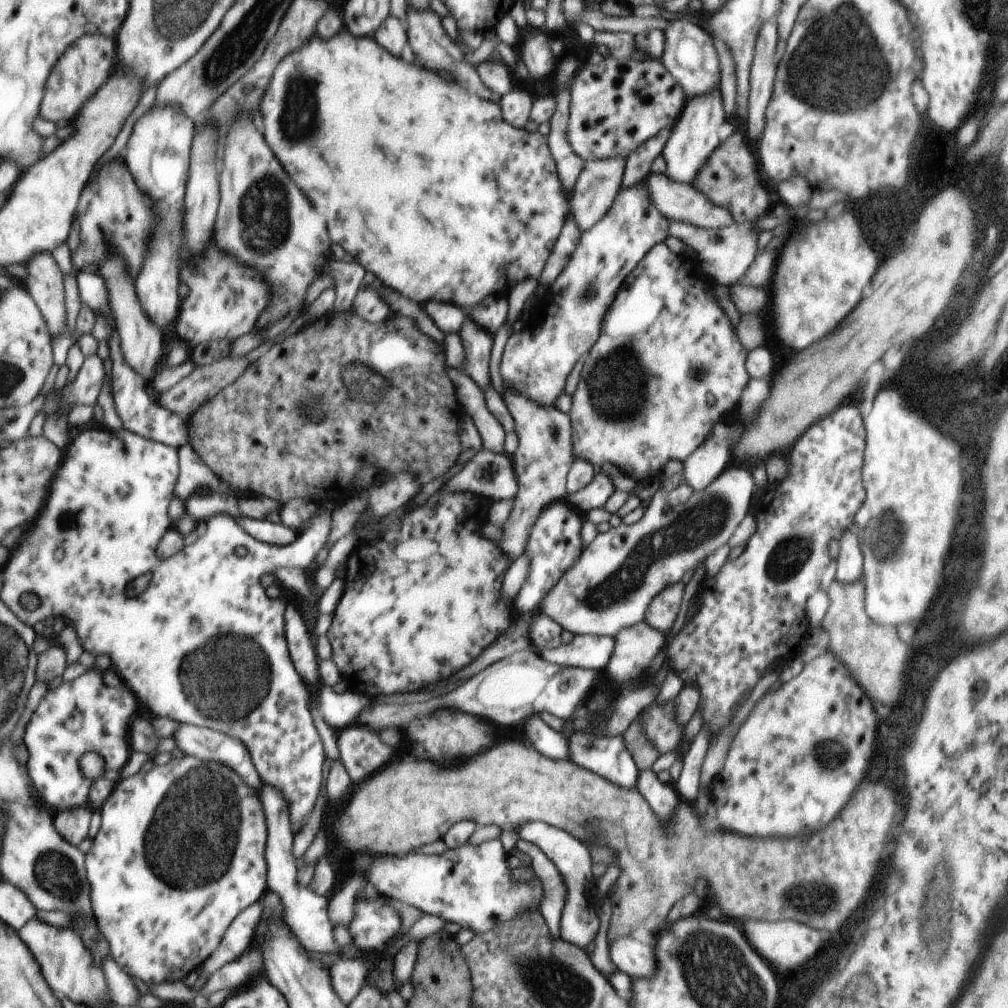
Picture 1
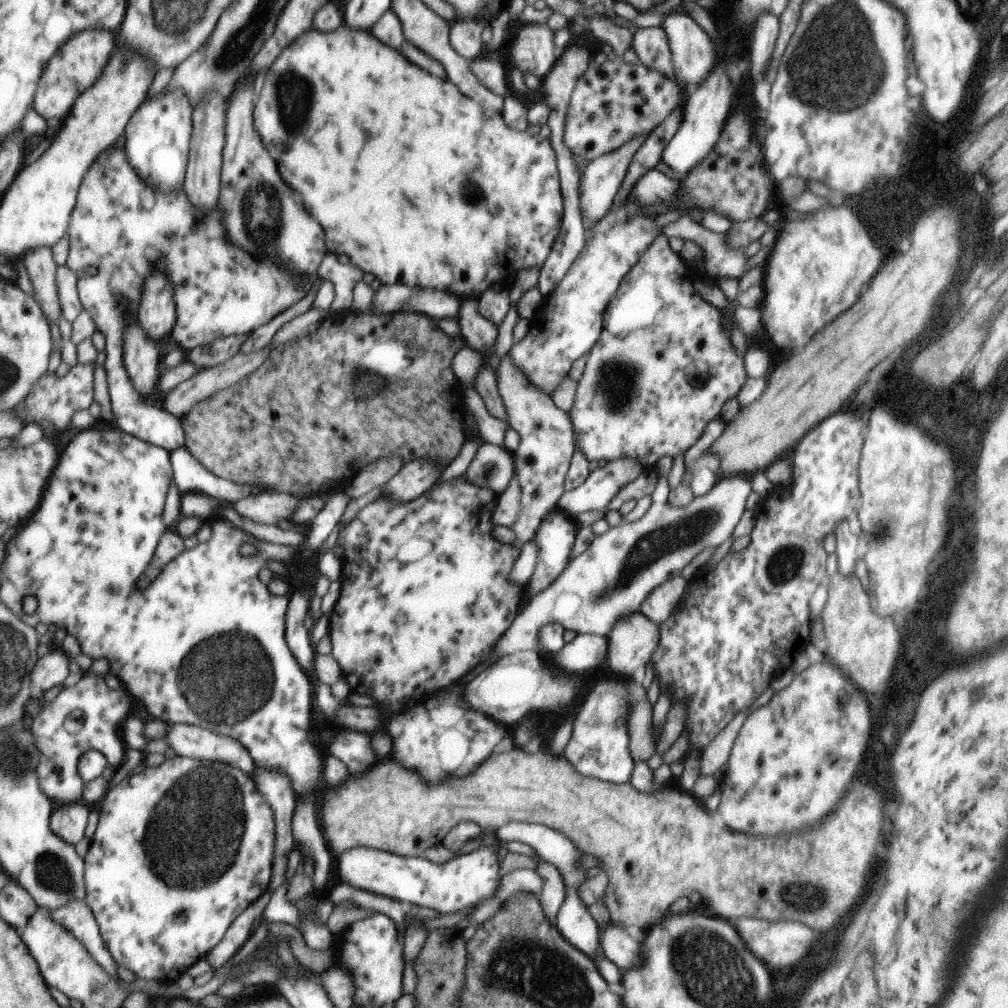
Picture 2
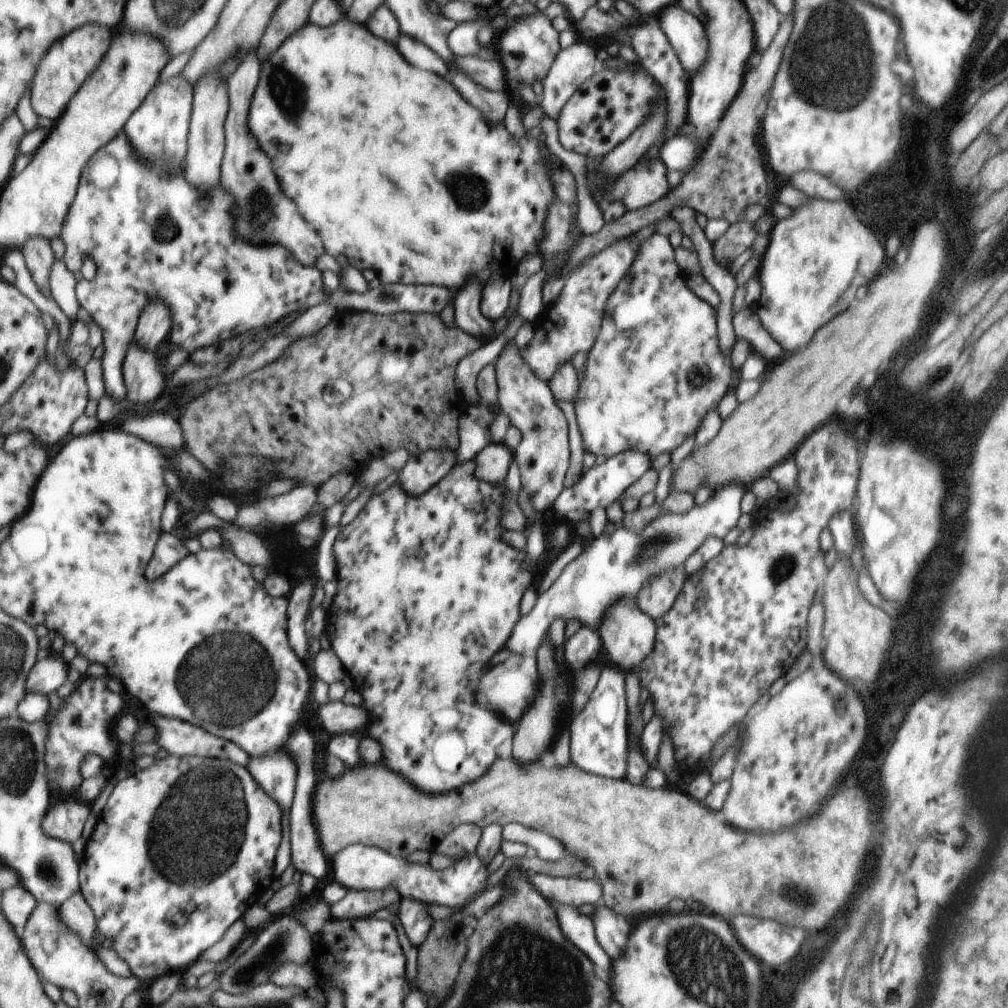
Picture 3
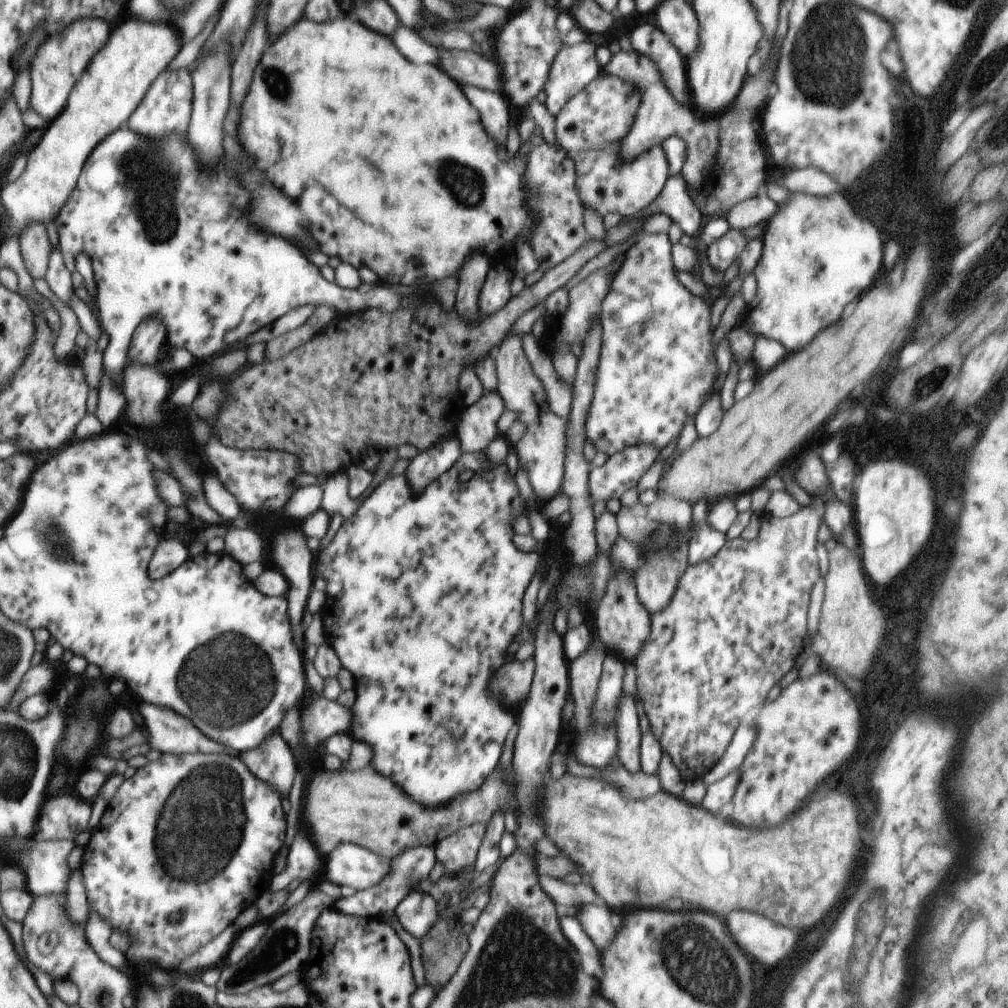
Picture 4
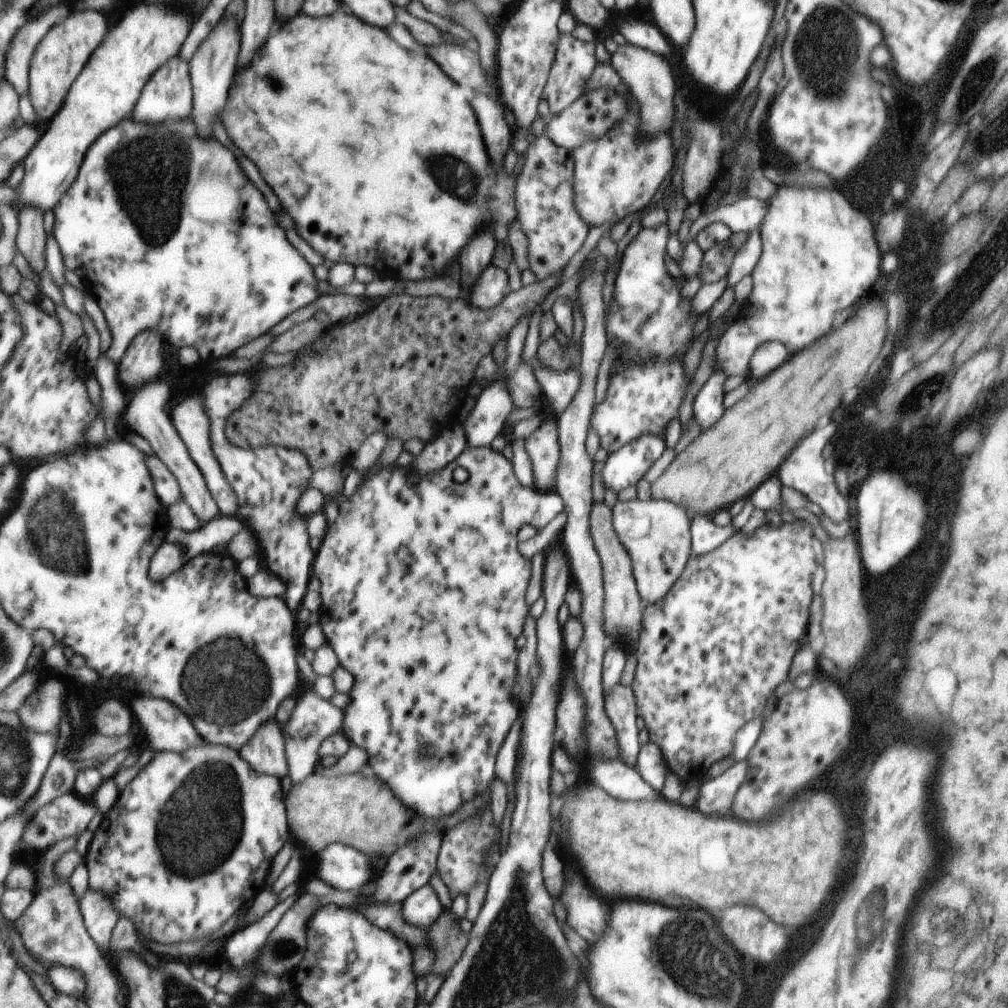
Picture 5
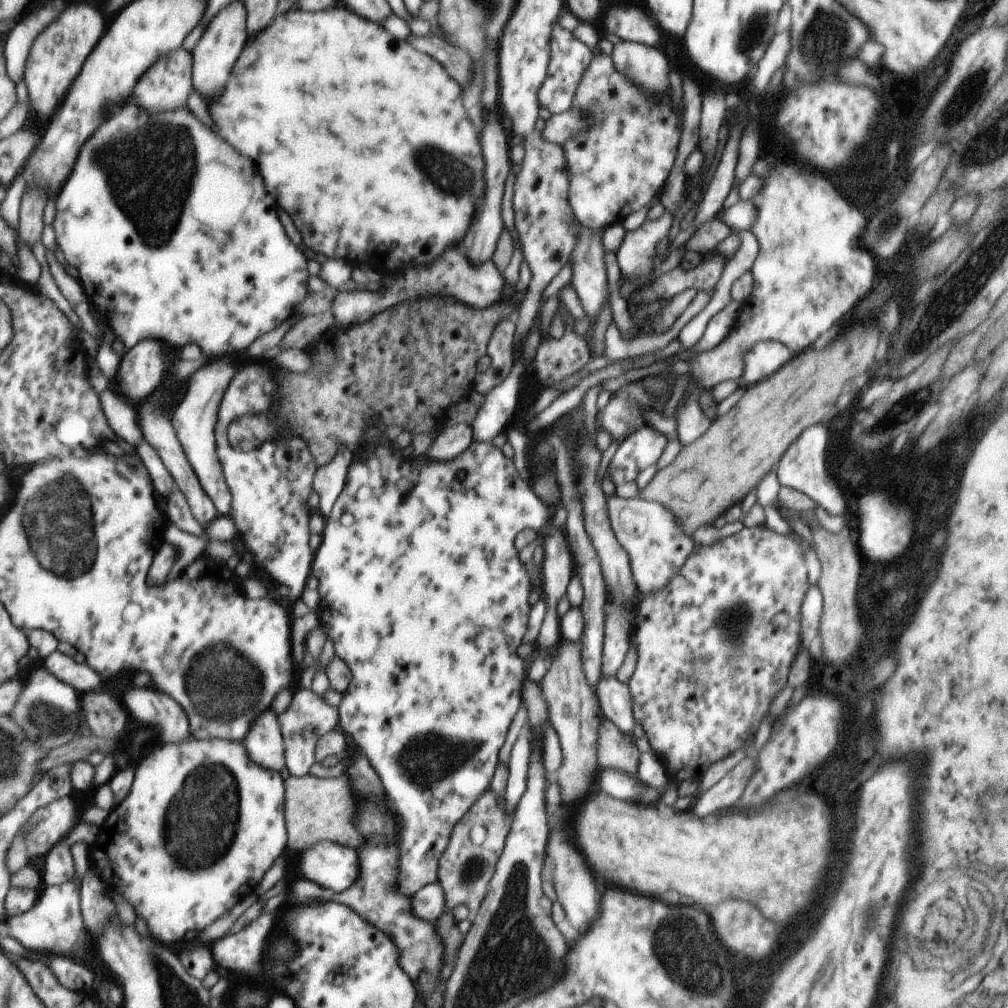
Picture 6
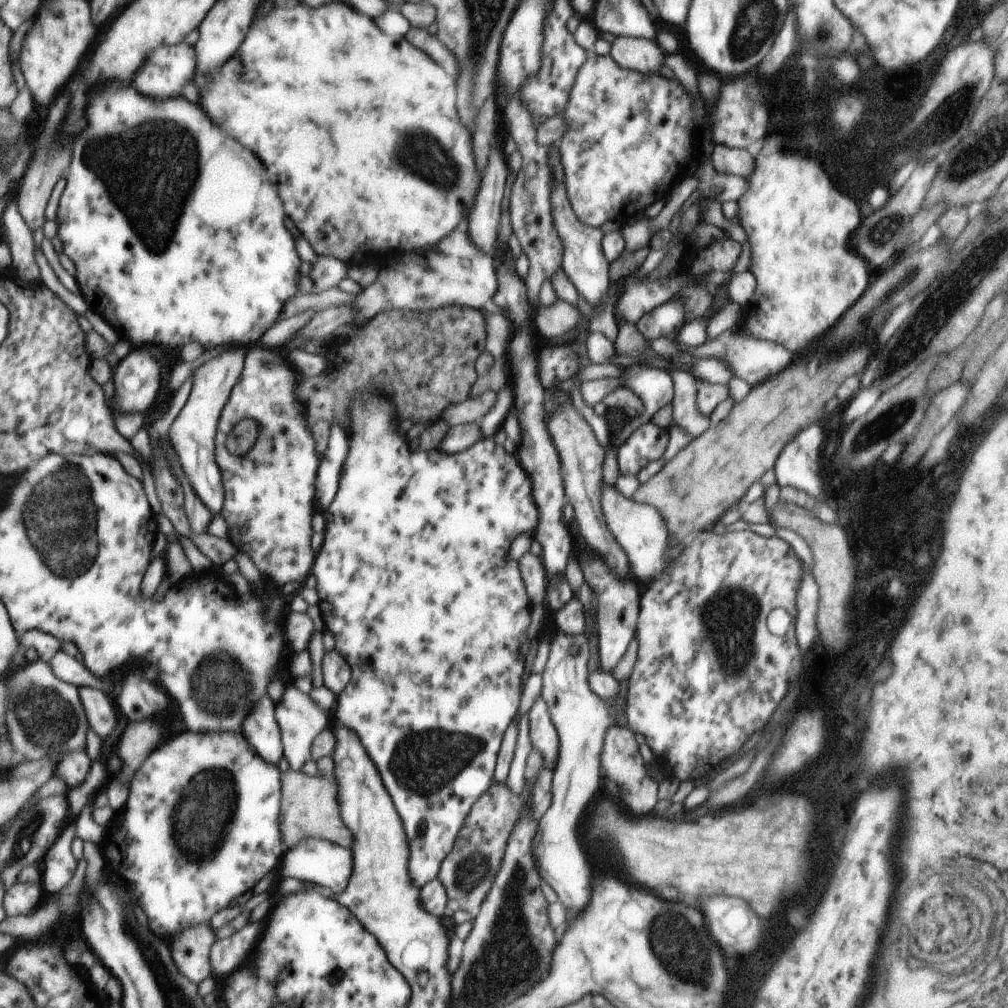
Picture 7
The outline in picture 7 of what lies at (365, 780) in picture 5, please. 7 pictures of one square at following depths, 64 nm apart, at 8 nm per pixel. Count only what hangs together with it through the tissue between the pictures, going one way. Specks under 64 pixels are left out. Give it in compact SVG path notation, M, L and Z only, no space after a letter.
M292 769L283 772L281 780L283 780L283 838L285 838L287 848L293 850L293 846L297 846L299 842L307 842L313 838L327 838L331 842L351 848L353 834L341 820L335 782L325 780L321 776L313 778Z

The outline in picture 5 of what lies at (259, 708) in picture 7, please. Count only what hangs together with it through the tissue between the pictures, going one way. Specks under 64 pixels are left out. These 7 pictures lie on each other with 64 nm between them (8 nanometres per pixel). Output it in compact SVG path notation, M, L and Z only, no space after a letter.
M271 718L269 722L265 722L265 726L261 726L261 730L257 730L257 736L247 746L243 746L239 754L259 774L277 776L279 780L282 780L284 776L290 776L287 742L281 725L276 718Z

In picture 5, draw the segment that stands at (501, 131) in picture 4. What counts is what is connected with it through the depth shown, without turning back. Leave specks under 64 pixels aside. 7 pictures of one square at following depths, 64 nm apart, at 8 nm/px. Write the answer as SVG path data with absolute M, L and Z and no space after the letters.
M489 93L477 94L473 102L473 110L477 110L477 118L481 118L481 130L485 130L485 146L489 146L489 162L493 168L501 168L503 156L509 148L512 134L503 118L503 104L493 102Z

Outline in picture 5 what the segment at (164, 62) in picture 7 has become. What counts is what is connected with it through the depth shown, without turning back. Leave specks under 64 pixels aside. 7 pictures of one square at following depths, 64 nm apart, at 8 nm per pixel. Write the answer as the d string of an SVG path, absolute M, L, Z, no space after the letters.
M181 56L173 58L171 62L167 62L165 66L161 66L161 70L157 74L153 74L153 78L147 82L139 102L137 102L136 110L133 112L132 119L135 122L143 122L143 124L165 124L171 120L187 120L192 117L194 110L194 89L190 62L185 62Z

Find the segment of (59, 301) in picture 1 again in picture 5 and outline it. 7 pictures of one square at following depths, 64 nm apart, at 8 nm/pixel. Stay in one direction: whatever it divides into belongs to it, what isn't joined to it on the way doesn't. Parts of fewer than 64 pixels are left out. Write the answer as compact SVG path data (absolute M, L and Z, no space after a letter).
M23 208L19 213L20 230L17 236L17 247L20 255L26 259L35 273L48 268L45 259L45 226L43 212L35 208Z

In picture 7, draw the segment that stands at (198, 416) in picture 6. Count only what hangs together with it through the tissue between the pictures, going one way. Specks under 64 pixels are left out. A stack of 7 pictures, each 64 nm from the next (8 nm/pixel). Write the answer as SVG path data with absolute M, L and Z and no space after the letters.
M231 348L225 350L223 354L211 358L209 362L205 362L197 372L195 372L195 386L191 392L191 398L187 402L187 406L181 410L181 414L177 416L173 428L171 428L171 440L173 446L181 458L183 470L193 486L193 490L197 490L199 498L203 500L203 504L209 506L209 510L213 515L221 516L223 514L223 504L225 504L225 496L223 496L223 472L221 466L217 464L217 440L218 424L223 413L231 392L235 388L235 384L241 378L241 372L245 368L245 360L247 352L250 348Z

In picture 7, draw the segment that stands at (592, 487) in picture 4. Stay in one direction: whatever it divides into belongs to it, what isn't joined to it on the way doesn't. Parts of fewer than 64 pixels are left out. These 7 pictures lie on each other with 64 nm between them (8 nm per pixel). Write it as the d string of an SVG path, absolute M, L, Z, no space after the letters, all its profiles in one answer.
M641 424L617 447L615 462L618 476L636 476L647 463L663 455L668 442L667 428Z

